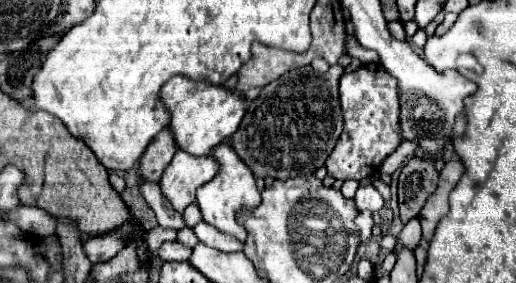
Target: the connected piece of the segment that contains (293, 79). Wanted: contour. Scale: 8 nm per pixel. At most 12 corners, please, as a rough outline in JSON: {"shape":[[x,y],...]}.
{"shape":[[286,72],[230,144],[254,176],[324,166],[344,126],[338,80]]}

